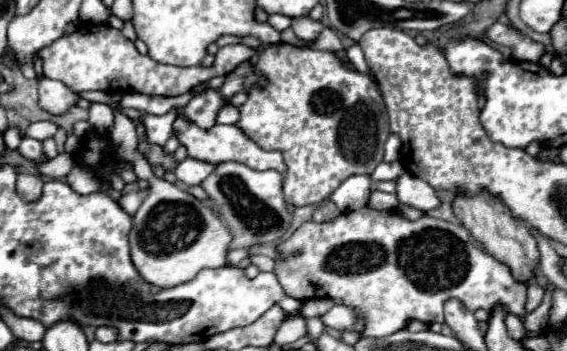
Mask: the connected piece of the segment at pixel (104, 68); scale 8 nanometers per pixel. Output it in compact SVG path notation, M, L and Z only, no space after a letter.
M79 23L77 31L73 35L67 37L59 37L57 43L51 43L49 47L45 47L45 51L39 51L39 57L43 59L43 73L49 79L57 79L63 85L67 85L71 91L81 93L81 91L139 91L139 93L147 93L147 95L165 95L165 97L173 97L173 95L181 95L185 91L191 91L193 87L209 81L215 75L227 75L231 73L239 63L249 61L259 49L243 45L243 43L235 43L235 45L225 45L217 51L215 57L215 65L205 69L205 67L175 67L175 65L161 65L157 61L153 61L149 55L141 55L133 41L125 39L121 35L119 29L113 29L109 25L95 25L95 23Z

